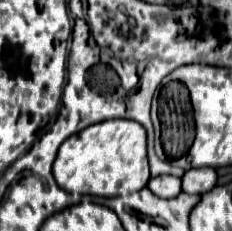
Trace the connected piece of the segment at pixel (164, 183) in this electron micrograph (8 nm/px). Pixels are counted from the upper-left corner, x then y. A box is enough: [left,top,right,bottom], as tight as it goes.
[148,174,182,198]

